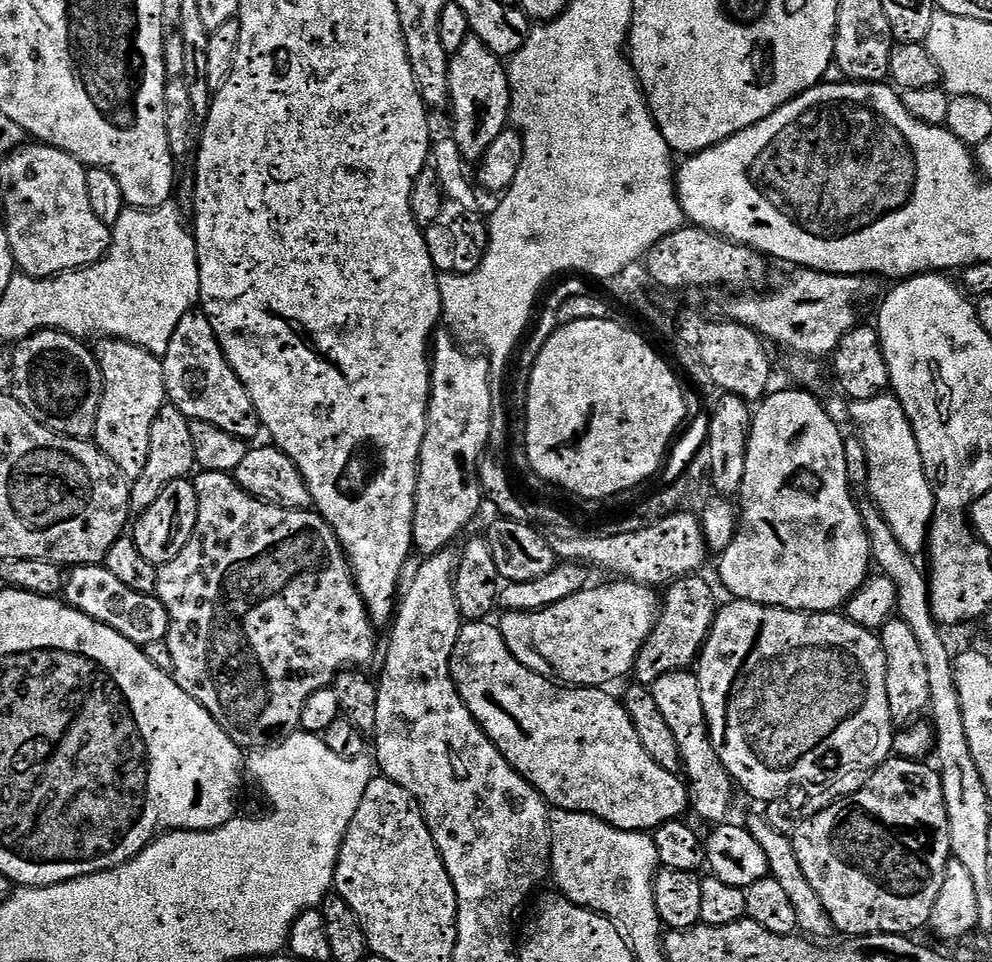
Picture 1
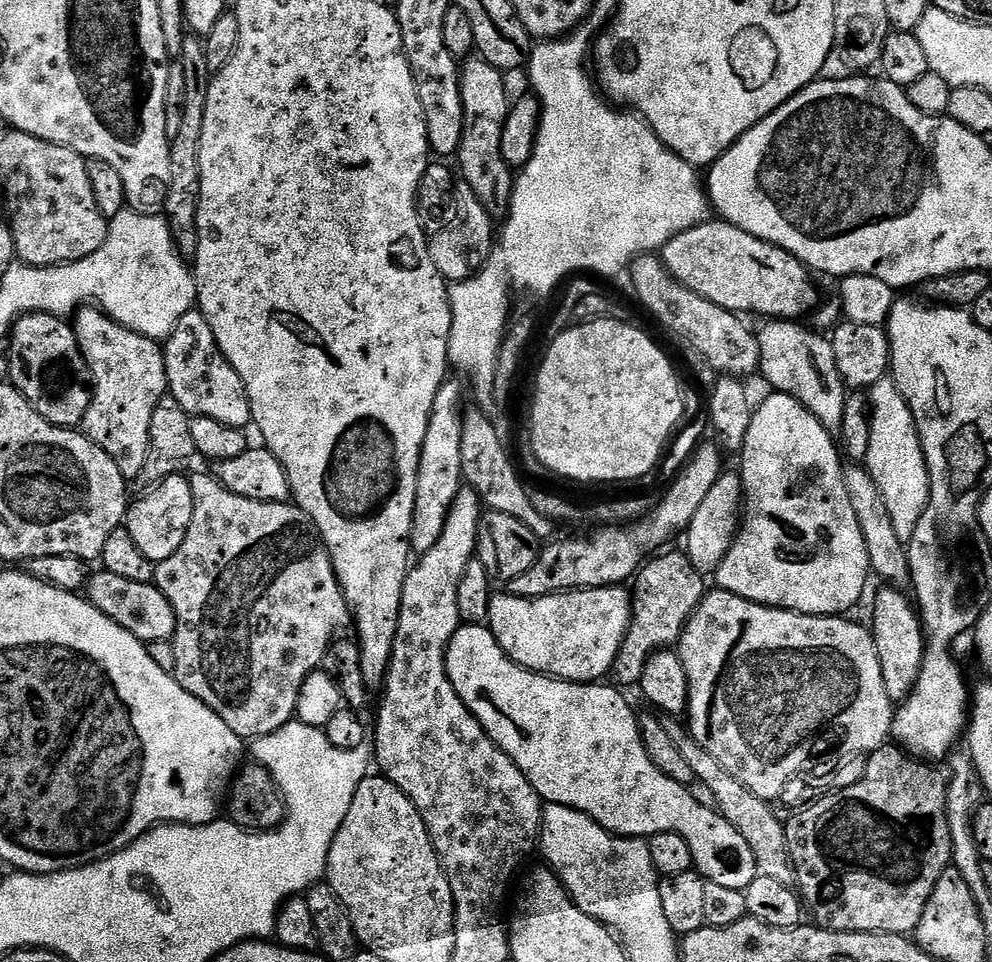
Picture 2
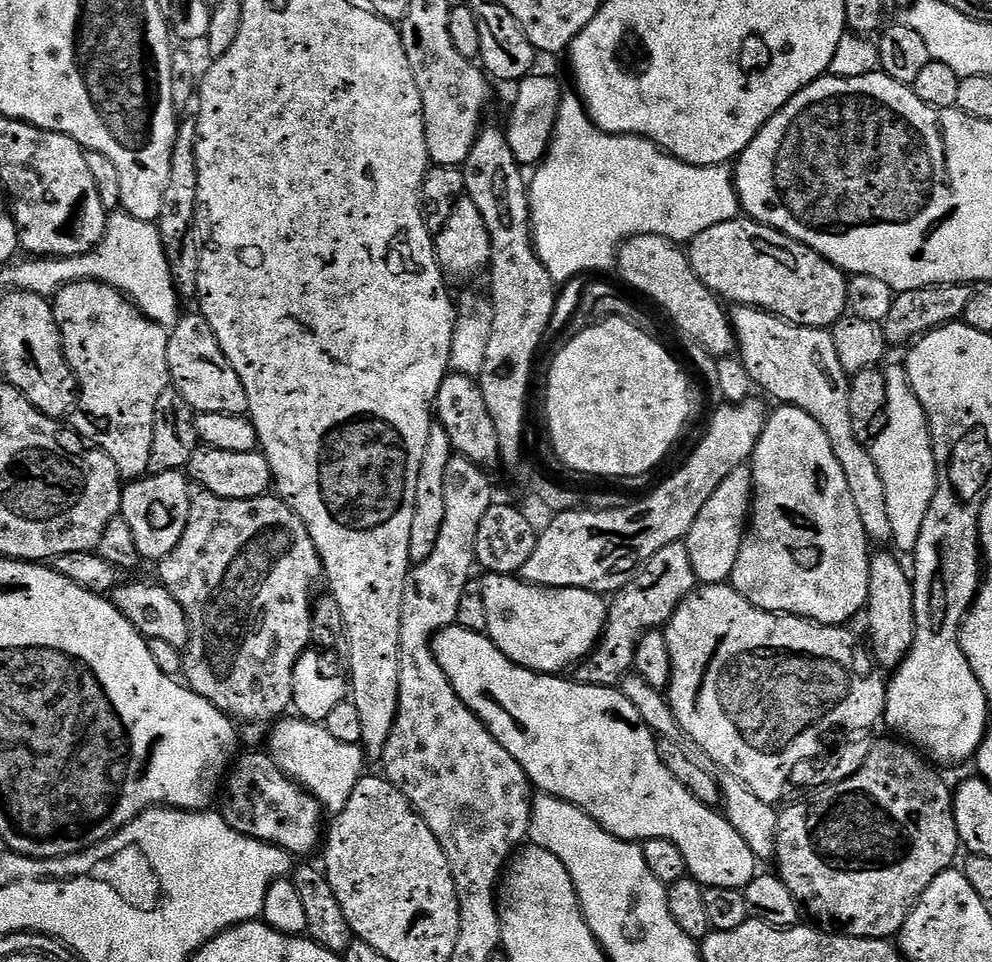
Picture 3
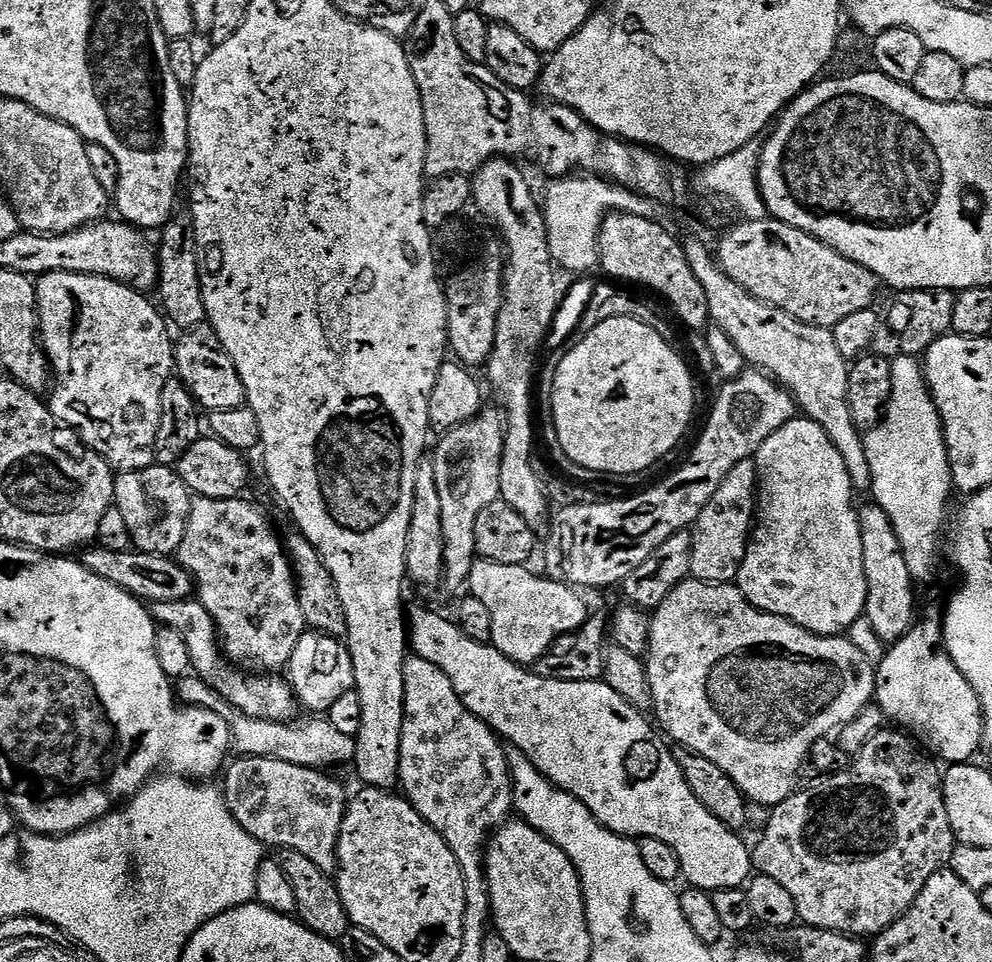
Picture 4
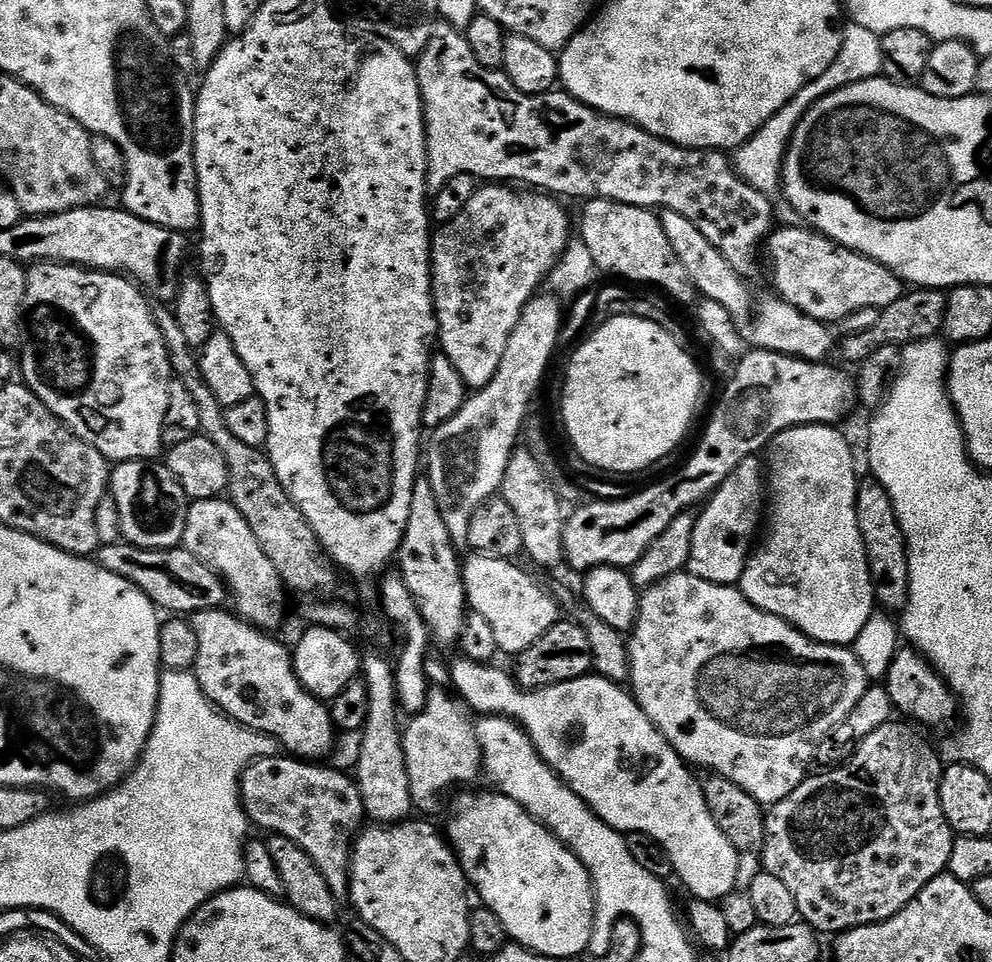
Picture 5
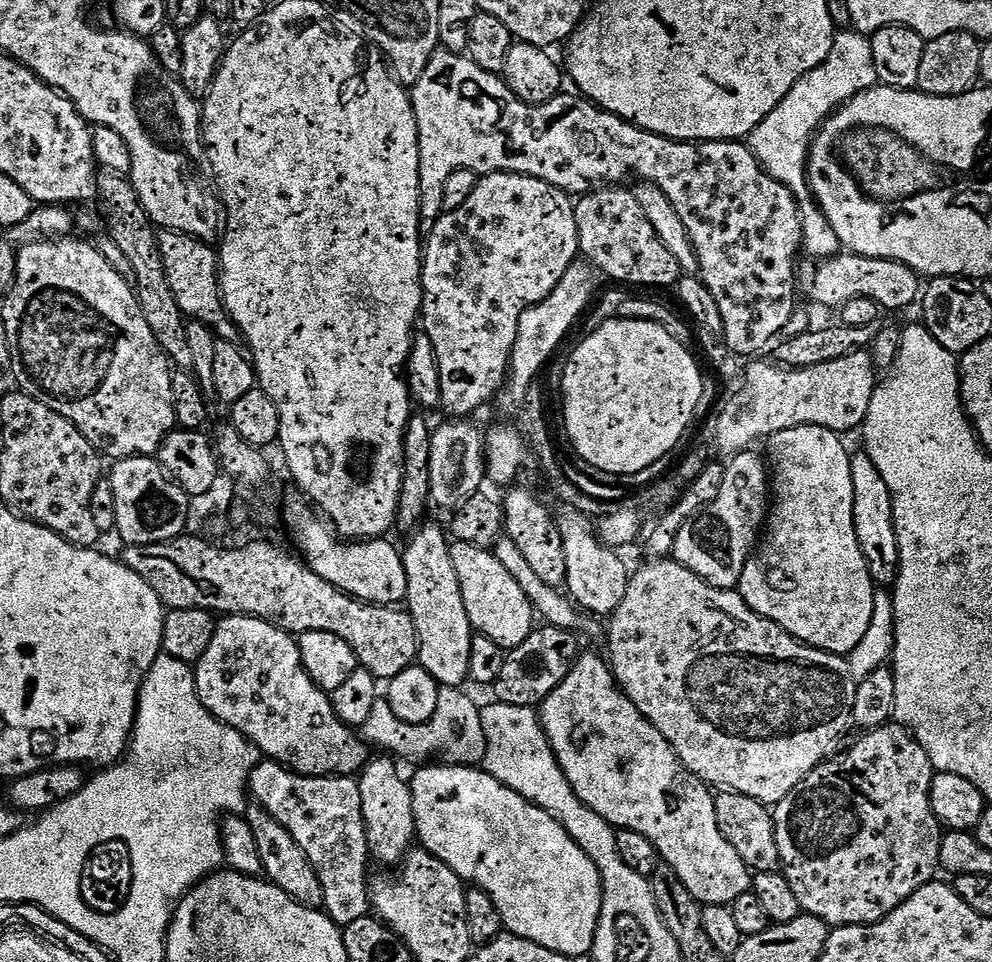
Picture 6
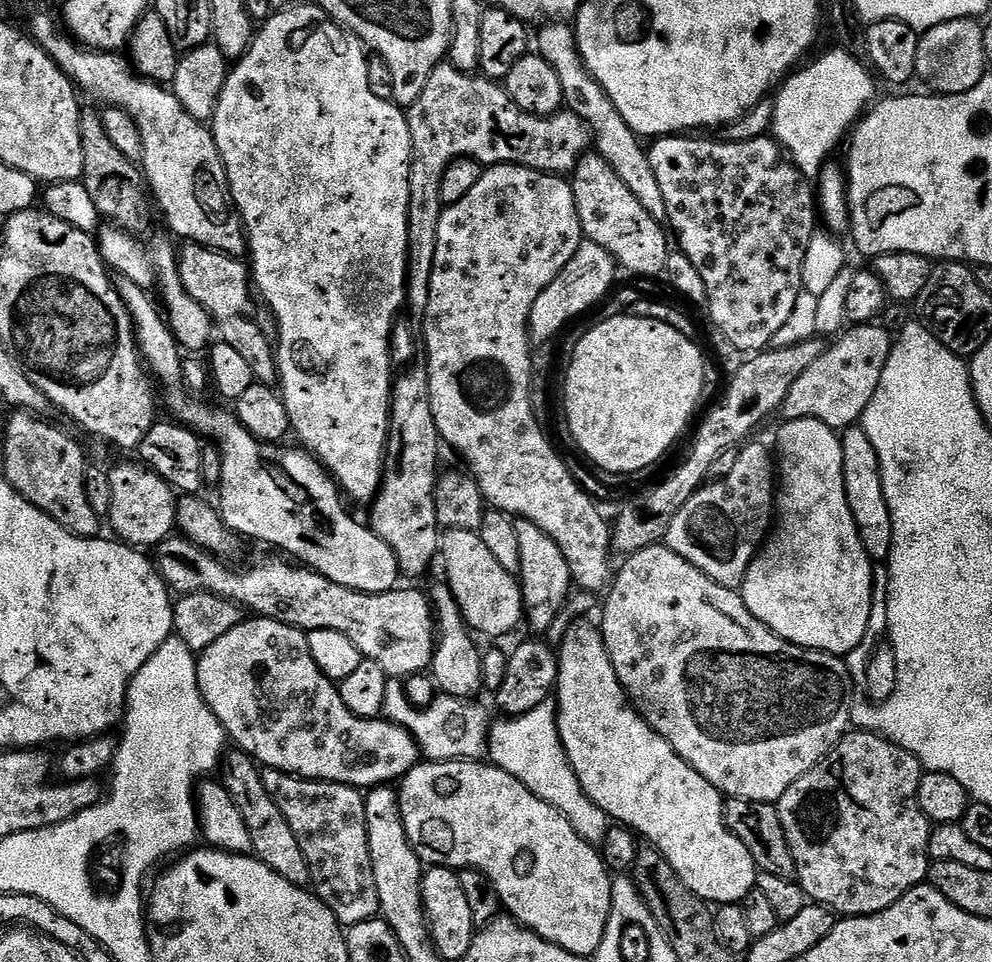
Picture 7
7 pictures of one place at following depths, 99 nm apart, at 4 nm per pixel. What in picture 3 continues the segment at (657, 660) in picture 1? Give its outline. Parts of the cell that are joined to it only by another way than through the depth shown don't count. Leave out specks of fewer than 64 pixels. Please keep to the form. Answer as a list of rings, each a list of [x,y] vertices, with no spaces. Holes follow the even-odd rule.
[[[687,543],[664,546],[644,563],[634,579],[622,586],[611,597],[608,617],[600,642],[591,656],[575,669],[575,679],[581,684],[593,684],[603,688],[616,688],[625,676],[633,671],[636,663],[636,647],[647,632],[663,629],[686,597],[695,592],[698,581],[694,566],[690,566]]]

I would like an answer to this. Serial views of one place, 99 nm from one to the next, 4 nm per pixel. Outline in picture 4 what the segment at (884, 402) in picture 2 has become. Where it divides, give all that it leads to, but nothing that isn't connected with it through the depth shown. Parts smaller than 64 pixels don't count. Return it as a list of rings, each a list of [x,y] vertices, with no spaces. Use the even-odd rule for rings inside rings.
[[[901,354],[900,357],[895,357],[892,370],[893,390],[887,409],[880,423],[866,432],[864,449],[872,474],[871,495],[876,495],[873,496],[875,503],[886,510],[894,526],[894,534],[898,534],[902,555],[906,558],[906,566],[910,566],[913,581],[920,582],[930,579],[936,568],[936,543],[940,540],[940,527],[948,512],[948,499],[954,496],[954,485],[948,447],[944,441],[944,427],[940,424],[936,403],[932,401],[932,393],[928,391],[928,384],[924,380],[921,361],[915,356]]]

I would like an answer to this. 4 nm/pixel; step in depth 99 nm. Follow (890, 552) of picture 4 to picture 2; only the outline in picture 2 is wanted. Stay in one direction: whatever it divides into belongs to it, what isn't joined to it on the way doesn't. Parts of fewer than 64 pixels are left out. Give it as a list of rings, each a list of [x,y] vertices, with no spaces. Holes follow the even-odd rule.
[[[881,587],[872,608],[870,631],[878,646],[878,662],[882,662],[882,682],[886,682],[886,694],[894,702],[902,702],[911,695],[924,661],[924,626],[920,623],[913,601],[904,597],[901,589]]]

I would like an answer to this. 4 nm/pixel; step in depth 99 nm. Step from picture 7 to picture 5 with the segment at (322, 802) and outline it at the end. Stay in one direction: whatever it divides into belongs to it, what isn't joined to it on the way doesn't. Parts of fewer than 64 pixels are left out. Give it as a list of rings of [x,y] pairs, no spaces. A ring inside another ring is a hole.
[[[287,754],[262,757],[249,763],[243,769],[238,785],[240,805],[255,827],[257,824],[258,827],[265,828],[265,833],[290,838],[290,842],[294,842],[303,852],[310,854],[310,862],[314,862],[314,866],[318,866],[318,874],[326,878],[330,894],[334,894],[337,901],[344,902],[348,900],[348,866],[352,861],[352,846],[365,823],[366,813],[355,779],[347,771],[333,766],[319,768],[318,765],[319,763],[305,762]]]

